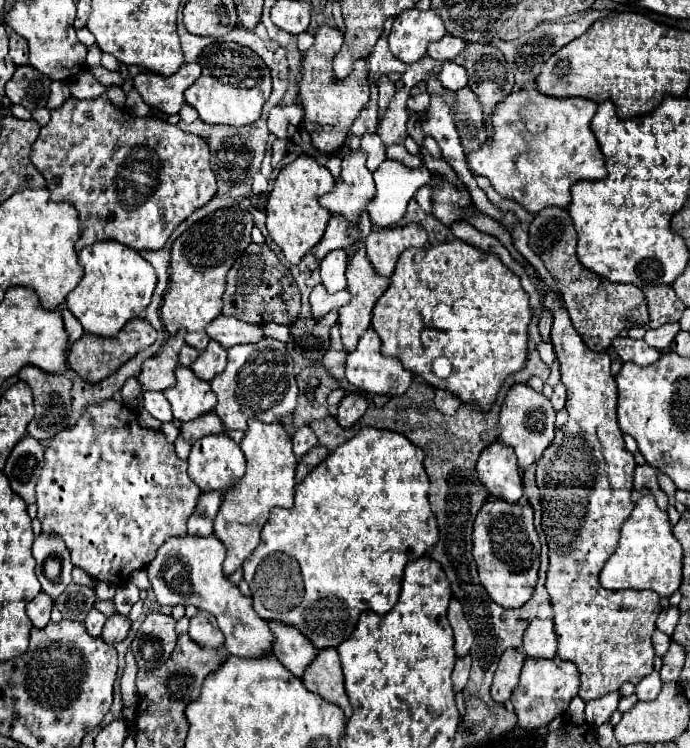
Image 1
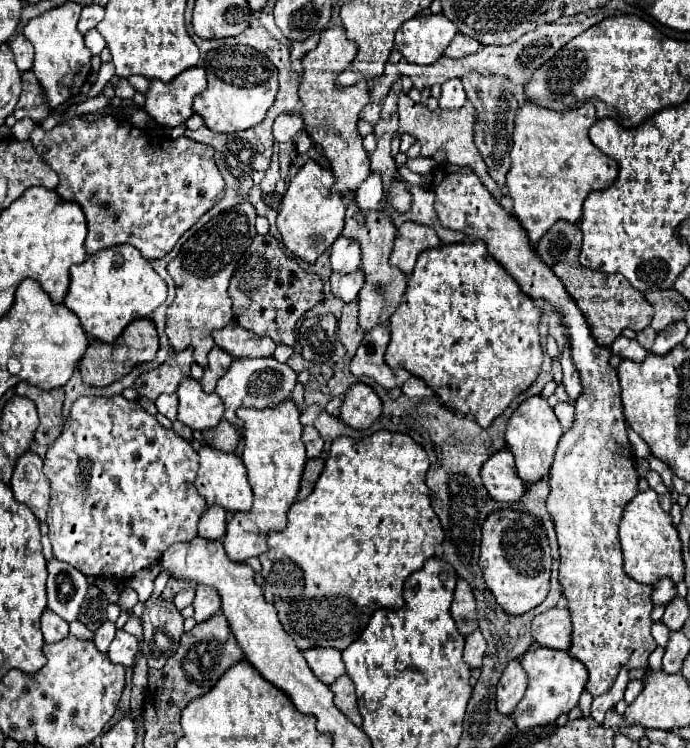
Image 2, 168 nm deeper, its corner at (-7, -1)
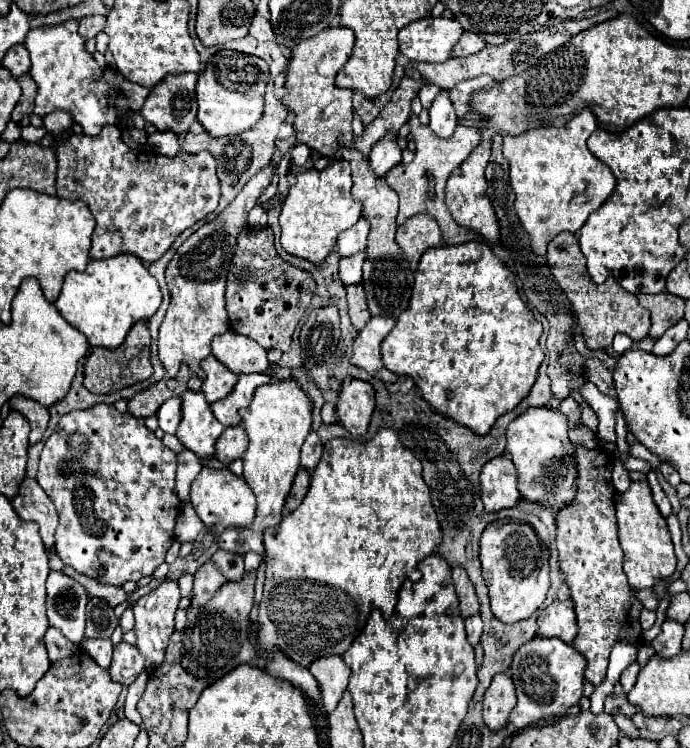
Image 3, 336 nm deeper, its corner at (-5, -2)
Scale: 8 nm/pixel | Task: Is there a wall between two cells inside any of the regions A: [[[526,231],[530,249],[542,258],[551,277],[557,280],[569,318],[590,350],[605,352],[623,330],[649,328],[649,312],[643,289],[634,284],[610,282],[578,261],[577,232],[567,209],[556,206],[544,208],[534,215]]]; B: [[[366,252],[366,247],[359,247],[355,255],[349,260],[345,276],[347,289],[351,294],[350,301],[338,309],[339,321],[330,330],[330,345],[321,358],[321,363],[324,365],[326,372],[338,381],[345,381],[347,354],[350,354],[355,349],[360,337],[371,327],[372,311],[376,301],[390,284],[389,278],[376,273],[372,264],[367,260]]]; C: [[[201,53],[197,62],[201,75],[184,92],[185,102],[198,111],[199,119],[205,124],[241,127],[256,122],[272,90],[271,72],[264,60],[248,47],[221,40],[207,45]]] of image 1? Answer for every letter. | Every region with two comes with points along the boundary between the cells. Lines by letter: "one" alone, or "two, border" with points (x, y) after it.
A: one
B: two, border (337, 325), (343, 348), (347, 353)
C: one

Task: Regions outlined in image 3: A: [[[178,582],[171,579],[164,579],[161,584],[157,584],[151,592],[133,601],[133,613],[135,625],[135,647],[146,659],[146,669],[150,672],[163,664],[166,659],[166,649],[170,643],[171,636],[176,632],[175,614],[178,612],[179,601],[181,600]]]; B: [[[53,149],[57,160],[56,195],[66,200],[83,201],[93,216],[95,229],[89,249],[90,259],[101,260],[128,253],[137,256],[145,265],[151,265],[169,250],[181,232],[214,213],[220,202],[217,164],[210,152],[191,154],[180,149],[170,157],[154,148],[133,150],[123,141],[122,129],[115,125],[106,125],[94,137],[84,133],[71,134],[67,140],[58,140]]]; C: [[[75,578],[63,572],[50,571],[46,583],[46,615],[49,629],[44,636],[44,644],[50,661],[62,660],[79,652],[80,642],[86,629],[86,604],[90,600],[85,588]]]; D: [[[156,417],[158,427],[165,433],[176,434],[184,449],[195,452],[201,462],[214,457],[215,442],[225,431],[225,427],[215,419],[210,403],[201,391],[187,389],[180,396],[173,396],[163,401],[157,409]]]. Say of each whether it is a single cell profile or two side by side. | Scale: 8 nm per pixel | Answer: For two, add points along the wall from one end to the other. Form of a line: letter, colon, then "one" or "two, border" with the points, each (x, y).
A: one
B: one
C: two, border (50, 627), (56, 627), (70, 641), (79, 645)
D: two, border (180, 396), (180, 419), (176, 425), (176, 433)

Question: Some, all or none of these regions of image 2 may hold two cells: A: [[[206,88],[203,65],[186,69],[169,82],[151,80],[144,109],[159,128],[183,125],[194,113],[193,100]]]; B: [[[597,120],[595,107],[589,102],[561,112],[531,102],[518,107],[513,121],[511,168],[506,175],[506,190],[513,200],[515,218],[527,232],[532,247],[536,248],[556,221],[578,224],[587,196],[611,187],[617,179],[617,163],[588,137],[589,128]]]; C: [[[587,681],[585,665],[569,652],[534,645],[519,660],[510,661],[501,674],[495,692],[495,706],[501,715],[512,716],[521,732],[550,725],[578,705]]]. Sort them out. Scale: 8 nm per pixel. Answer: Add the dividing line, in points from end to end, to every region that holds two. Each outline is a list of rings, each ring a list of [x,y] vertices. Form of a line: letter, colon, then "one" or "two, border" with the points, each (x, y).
A: one
B: one
C: two, border (519, 660), (527, 677), (527, 683), (523, 695), (514, 706), (512, 715)

